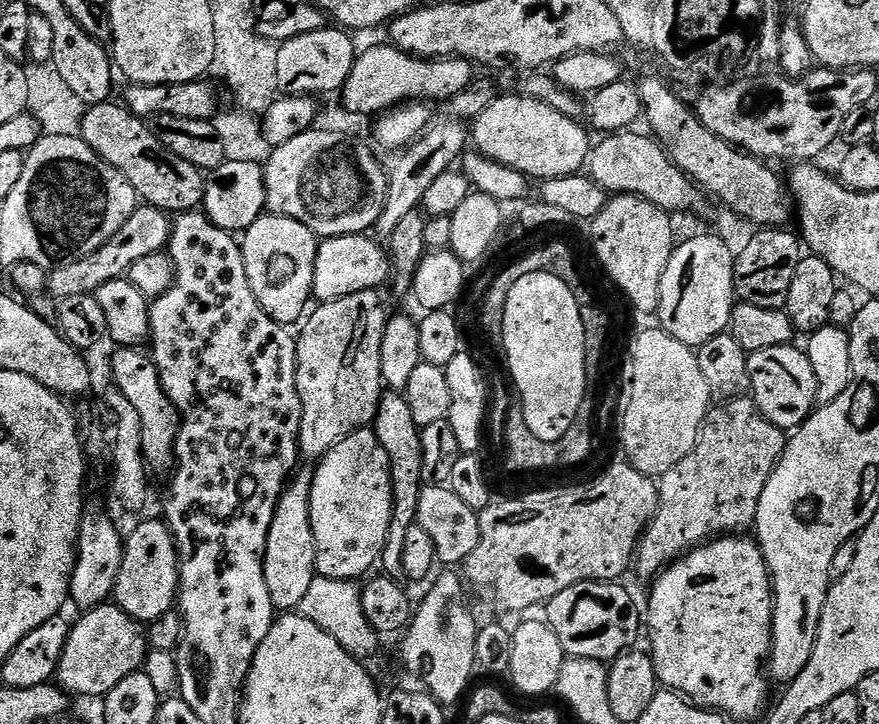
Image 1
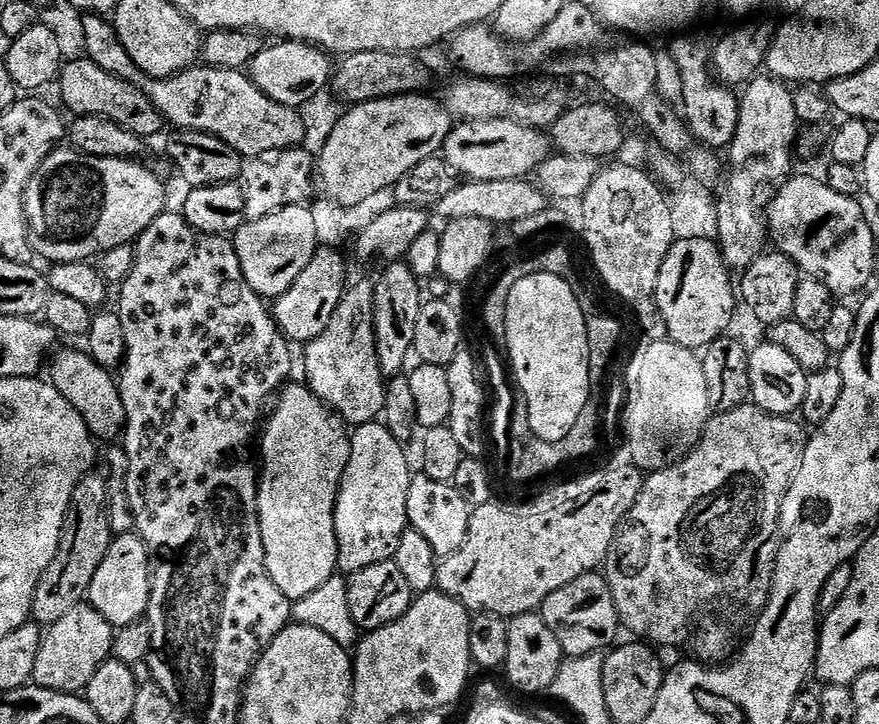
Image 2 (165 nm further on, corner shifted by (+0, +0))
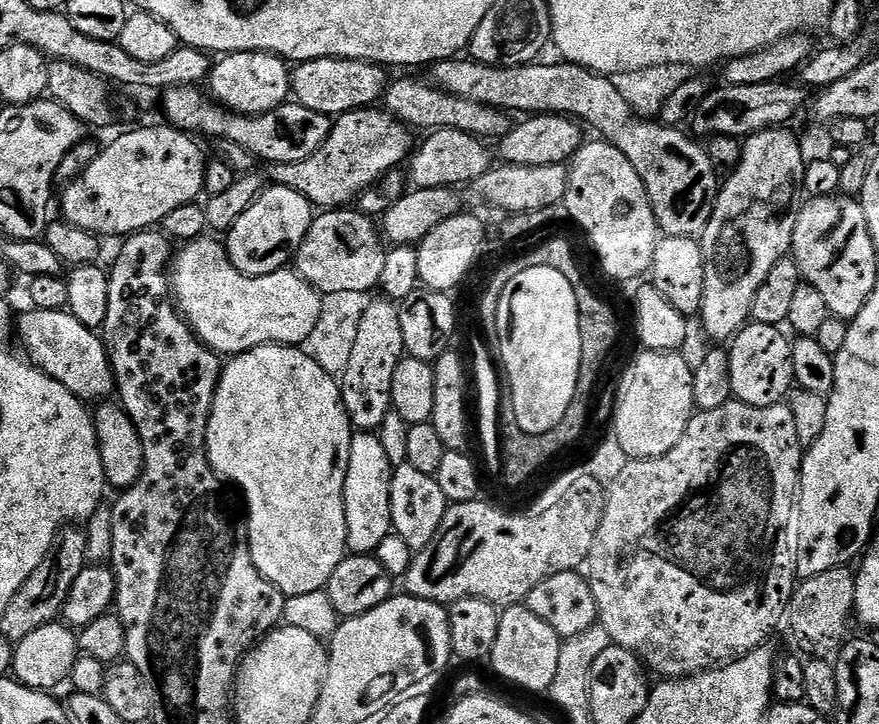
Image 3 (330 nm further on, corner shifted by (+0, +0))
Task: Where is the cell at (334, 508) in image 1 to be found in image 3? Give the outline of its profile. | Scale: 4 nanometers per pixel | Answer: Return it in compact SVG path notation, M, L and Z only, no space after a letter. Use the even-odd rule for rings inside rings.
M368 430L353 435L350 446L350 462L344 487L344 505L348 522L348 547L356 554L372 554L392 532L390 514L390 482L394 460L388 457L382 441Z

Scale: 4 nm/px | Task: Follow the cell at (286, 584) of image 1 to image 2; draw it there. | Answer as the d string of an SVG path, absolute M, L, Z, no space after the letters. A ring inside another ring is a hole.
M289 383L279 393L280 405L271 409L272 417L270 412L263 425L258 440L258 456L262 467L258 472L256 493L264 565L274 586L278 586L278 590L282 590L282 594L286 594L293 602L314 594L322 582L337 575L336 559L340 551L336 537L336 496L340 492L340 480L352 449L350 432L344 421L328 405L323 404L311 388L300 384Z

